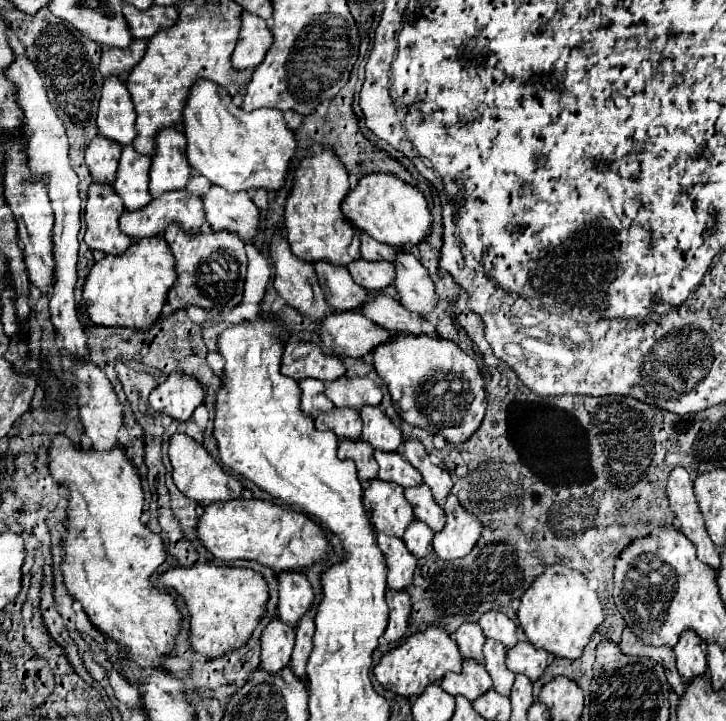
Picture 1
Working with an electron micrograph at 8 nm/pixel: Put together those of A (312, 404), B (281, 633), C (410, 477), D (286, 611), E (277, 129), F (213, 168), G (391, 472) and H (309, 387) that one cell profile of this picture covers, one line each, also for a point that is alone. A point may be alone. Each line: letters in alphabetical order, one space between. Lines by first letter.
A H
B
C G
D
E F

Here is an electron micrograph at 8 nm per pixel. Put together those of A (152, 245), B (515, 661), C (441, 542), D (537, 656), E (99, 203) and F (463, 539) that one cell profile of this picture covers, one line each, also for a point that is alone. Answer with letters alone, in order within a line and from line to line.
A
B D
C F
E

